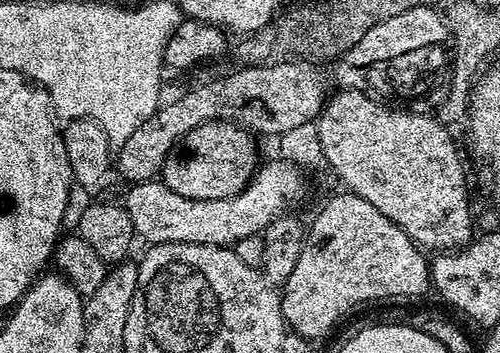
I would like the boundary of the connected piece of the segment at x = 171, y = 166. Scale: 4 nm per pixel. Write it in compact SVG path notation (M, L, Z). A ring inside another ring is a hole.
M210 121L201 127L193 127L189 135L179 140L178 146L171 150L165 159L161 180L177 195L185 195L185 199L225 199L235 197L247 187L255 176L257 160L255 161L255 141L248 130L241 128L233 121Z

